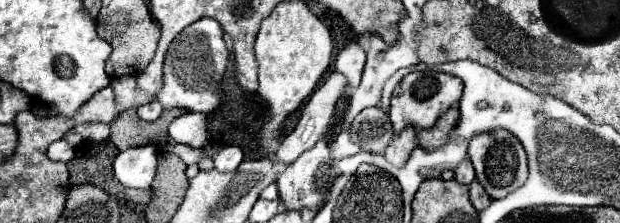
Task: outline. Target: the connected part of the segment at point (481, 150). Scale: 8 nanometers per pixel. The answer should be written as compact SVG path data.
M493 131L493 133L481 133L475 135L475 139L469 143L469 159L473 161L477 181L485 187L491 199L501 199L515 189L519 189L527 179L527 155L519 139L511 135L509 131Z

